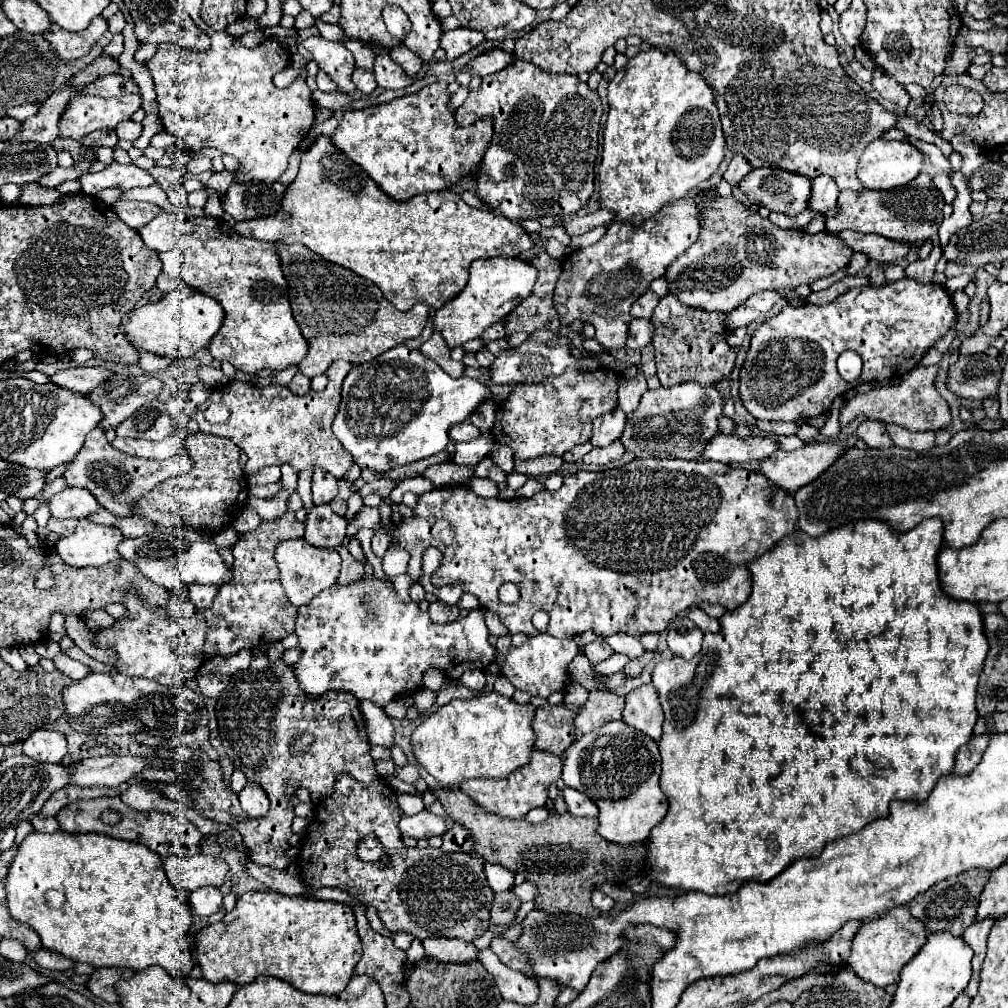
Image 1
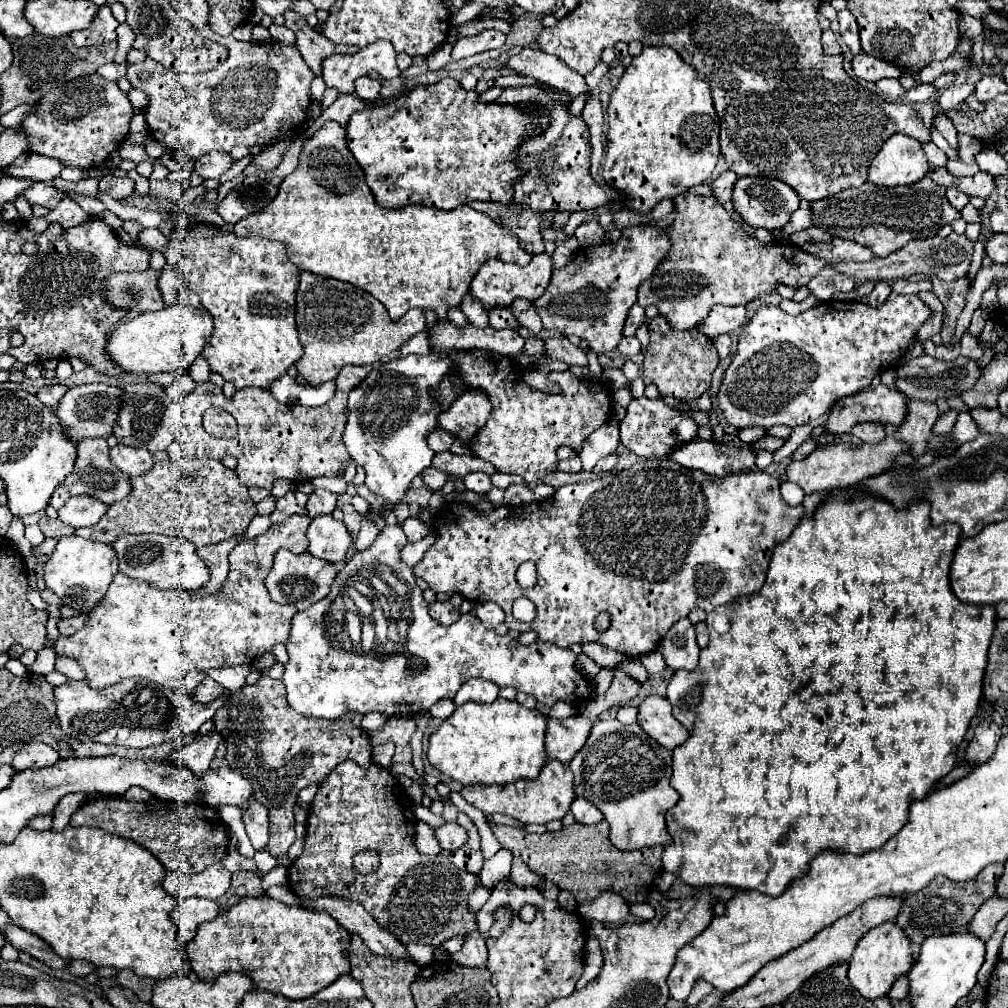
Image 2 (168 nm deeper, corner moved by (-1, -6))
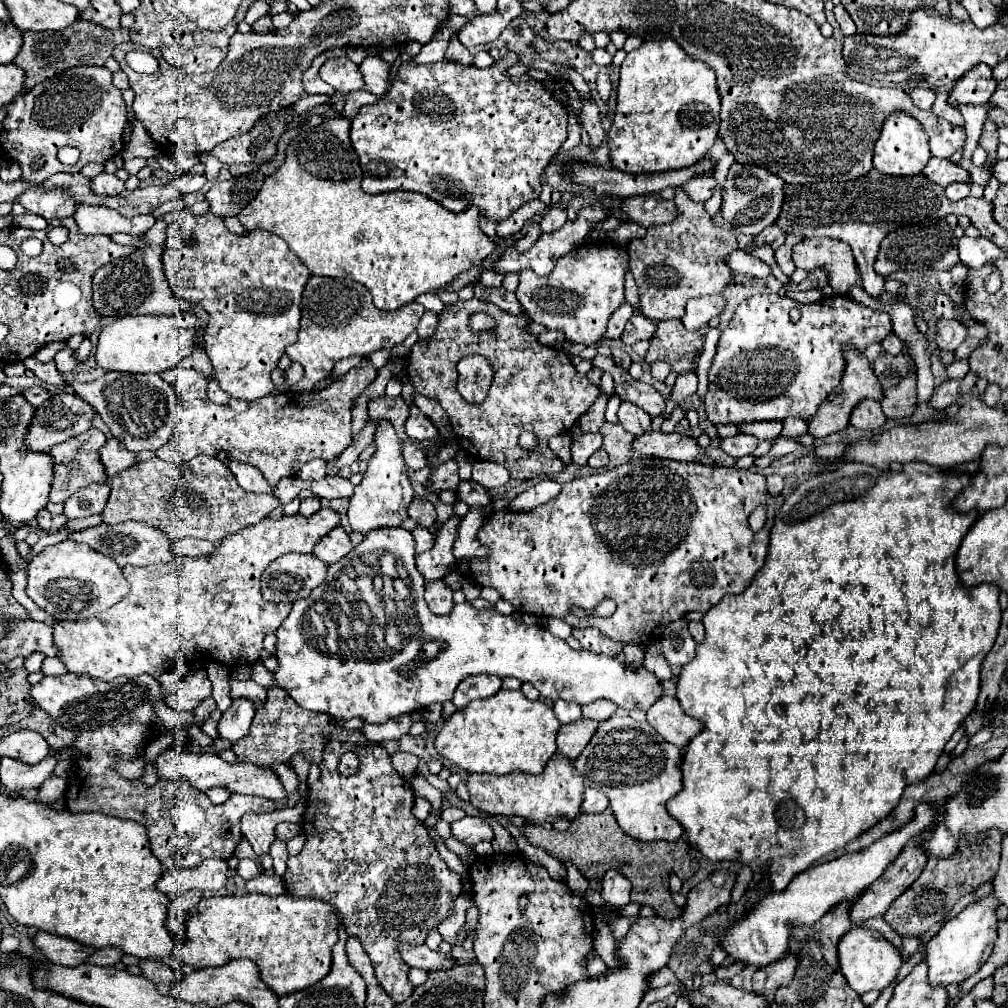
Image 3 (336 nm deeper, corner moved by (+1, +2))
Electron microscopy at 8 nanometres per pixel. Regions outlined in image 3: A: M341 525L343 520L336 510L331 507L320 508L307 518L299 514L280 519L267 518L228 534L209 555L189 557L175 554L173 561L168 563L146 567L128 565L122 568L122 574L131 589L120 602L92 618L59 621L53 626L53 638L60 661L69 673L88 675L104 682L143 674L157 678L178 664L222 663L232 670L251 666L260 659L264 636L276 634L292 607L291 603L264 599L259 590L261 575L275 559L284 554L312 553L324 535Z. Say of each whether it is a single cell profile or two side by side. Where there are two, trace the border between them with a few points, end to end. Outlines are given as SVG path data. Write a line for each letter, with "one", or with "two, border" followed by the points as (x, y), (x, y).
A: one

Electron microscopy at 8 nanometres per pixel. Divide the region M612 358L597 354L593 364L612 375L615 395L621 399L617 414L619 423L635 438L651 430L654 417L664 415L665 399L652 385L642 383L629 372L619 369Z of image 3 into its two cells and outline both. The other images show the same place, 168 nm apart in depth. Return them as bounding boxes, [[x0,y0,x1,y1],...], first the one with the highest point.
[[593,354,666,418],[617,400,653,438]]

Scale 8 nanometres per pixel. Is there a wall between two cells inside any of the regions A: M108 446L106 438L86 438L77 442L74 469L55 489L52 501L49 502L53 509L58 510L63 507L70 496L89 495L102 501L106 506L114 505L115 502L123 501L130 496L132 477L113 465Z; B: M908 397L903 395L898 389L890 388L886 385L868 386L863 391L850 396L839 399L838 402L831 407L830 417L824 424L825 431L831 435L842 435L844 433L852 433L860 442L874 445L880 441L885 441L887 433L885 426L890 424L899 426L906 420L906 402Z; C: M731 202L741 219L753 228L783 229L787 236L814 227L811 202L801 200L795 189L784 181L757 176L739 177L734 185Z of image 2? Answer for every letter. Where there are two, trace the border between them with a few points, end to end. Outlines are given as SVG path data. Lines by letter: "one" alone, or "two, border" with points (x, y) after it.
A: one
B: two, border (885, 425), (880, 422), (860, 422), (850, 430), (851, 432)
C: two, border (800, 199), (799, 205), (791, 213), (789, 219), (780, 227)

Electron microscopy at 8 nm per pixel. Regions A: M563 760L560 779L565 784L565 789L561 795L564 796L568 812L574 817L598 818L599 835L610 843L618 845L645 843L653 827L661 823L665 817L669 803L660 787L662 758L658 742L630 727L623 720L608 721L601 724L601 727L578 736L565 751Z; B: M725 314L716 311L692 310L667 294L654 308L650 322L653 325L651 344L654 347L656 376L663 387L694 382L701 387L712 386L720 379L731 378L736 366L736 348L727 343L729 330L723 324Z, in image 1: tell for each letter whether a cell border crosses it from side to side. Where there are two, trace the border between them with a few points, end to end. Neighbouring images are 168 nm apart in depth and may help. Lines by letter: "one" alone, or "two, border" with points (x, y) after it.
A: two, border (565, 786), (580, 790), (596, 806), (598, 817)
B: one

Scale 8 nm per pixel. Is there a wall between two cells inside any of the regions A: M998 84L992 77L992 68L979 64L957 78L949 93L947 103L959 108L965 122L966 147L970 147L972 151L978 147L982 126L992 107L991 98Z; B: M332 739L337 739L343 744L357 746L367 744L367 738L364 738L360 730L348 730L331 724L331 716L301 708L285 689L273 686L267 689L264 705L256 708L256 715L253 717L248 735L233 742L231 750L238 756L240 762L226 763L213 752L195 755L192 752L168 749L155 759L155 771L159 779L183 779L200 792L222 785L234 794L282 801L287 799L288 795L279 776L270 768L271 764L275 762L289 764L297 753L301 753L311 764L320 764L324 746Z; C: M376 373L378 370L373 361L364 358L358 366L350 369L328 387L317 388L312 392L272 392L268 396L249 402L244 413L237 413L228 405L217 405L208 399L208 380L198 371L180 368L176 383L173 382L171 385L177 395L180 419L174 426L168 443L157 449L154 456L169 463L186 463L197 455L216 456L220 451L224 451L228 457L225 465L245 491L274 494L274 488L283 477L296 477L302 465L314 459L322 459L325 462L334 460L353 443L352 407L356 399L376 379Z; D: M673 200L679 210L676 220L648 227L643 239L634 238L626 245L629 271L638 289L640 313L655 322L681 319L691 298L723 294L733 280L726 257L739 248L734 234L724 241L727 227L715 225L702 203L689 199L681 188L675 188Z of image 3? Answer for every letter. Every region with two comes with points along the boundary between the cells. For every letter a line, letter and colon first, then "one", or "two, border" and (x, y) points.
A: two, border (989, 105), (963, 103), (959, 107)
B: two, border (240, 761), (244, 760), (269, 768)
C: two, border (228, 460), (248, 462), (274, 487)
D: one

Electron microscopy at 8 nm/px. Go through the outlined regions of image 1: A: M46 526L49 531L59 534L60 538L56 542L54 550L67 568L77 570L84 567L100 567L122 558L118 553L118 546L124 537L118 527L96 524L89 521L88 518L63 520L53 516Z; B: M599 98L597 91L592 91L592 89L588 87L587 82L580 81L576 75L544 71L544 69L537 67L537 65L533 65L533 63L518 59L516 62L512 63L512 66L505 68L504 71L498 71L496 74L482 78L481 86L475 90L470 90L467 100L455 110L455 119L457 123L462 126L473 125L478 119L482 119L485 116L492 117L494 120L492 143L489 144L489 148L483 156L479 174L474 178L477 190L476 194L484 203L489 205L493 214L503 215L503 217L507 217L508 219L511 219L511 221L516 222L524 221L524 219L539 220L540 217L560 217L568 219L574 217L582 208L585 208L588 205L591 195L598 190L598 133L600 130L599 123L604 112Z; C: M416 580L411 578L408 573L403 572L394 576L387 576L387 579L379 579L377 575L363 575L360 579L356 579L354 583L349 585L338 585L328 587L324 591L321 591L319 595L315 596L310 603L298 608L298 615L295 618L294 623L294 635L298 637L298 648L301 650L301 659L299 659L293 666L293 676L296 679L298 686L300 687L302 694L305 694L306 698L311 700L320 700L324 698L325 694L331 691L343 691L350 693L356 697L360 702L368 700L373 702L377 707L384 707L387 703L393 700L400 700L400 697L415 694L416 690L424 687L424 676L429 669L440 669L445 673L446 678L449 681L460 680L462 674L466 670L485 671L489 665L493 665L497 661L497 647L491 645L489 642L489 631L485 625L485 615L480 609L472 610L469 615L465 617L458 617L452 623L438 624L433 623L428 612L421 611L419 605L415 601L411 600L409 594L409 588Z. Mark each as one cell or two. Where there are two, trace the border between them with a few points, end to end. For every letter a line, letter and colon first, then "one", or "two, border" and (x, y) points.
A: two, border (78, 520), (73, 532), (60, 537)
B: one
C: one

